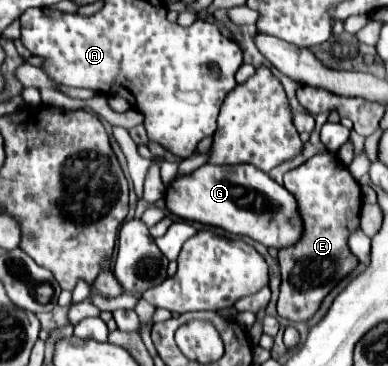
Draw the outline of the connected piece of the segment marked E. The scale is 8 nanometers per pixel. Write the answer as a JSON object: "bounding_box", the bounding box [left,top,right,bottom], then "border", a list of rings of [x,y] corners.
{"bounding_box":[278,152,362,322],"border":[[[320,152],[302,166],[286,172],[284,188],[292,192],[298,202],[304,232],[292,248],[278,250],[282,270],[278,316],[290,322],[308,322],[328,292],[358,266],[356,256],[352,256],[348,248],[348,236],[360,226],[362,188],[348,168],[328,152]]]}

